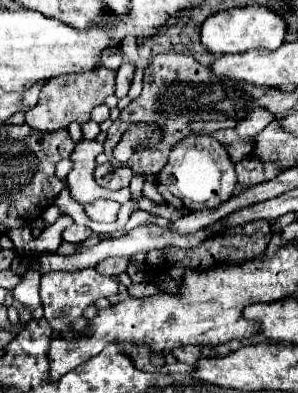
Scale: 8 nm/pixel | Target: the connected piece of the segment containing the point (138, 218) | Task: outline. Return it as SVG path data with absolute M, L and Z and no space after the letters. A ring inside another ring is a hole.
M135 210L135 212L131 214L131 218L129 218L127 226L125 226L125 232L129 232L129 230L137 228L139 224L143 224L143 222L147 222L147 220L151 220L151 222L157 222L157 224L165 224L165 226L167 226L167 224L171 224L170 220L159 218L159 216L153 216L153 214L145 212L145 210Z

